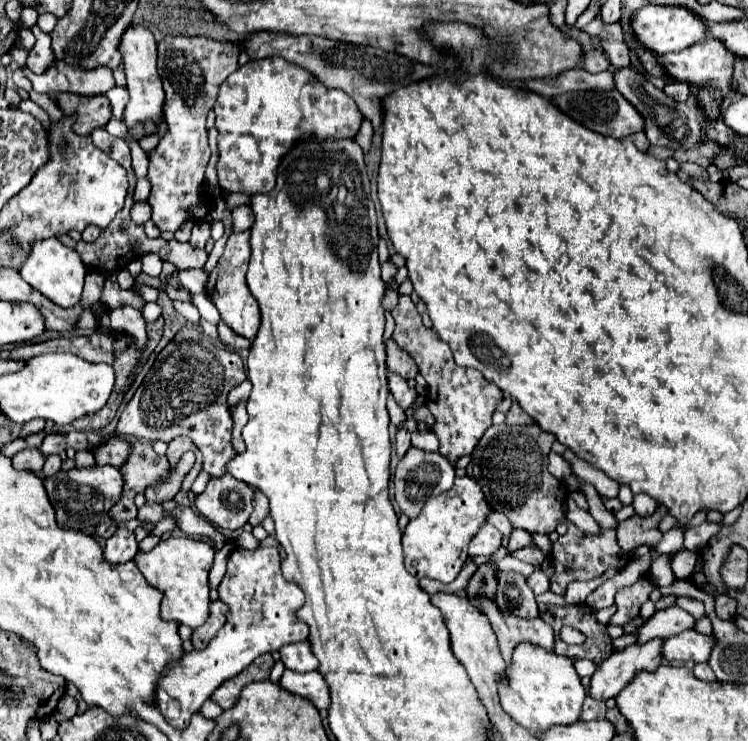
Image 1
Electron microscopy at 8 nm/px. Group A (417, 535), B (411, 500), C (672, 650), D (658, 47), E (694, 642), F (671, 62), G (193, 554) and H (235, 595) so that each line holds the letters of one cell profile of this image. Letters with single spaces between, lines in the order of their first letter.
A
B
C E
D
F
G
H

